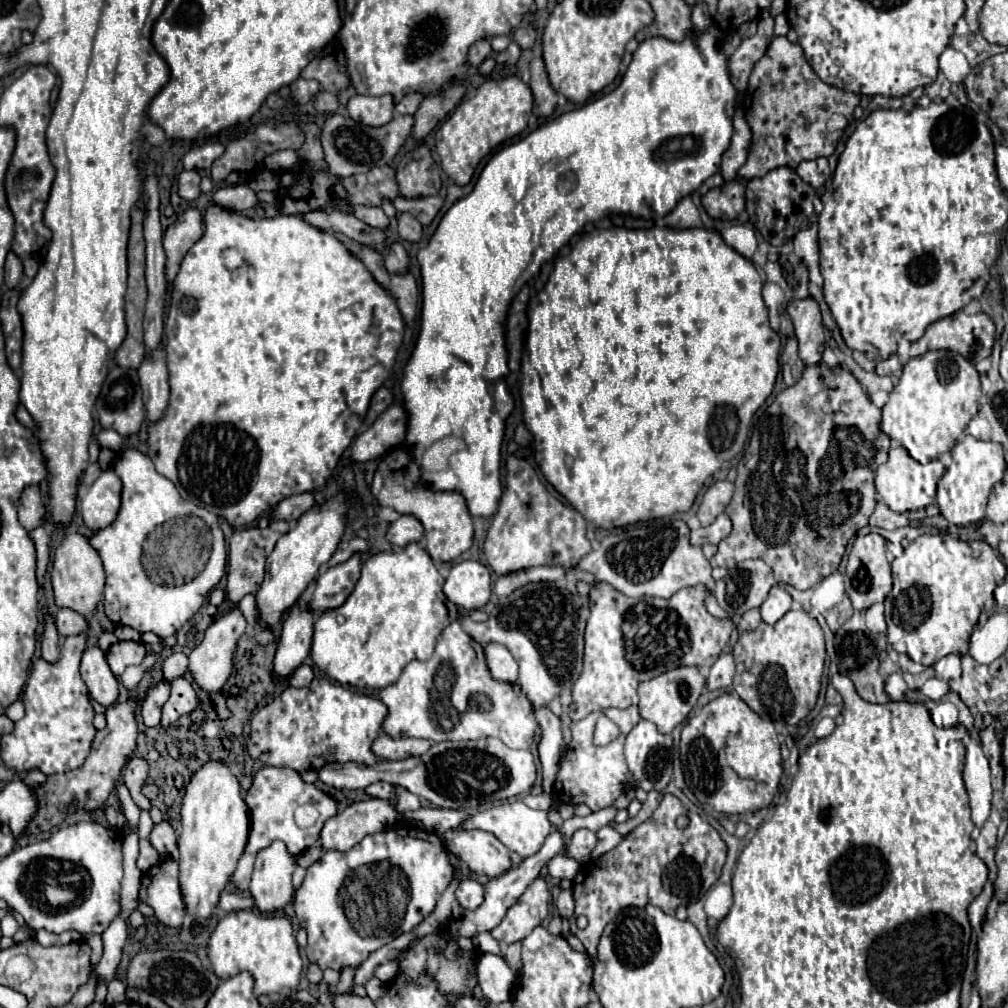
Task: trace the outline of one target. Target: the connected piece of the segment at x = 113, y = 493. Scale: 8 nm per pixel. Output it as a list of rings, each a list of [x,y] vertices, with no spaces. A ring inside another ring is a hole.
[[[112,469],[102,471],[88,493],[80,499],[80,513],[88,529],[104,529],[116,519],[120,509],[120,491],[122,483],[118,475]]]

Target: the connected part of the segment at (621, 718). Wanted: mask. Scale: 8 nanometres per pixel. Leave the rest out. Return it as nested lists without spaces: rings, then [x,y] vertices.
[[[638,707],[606,709],[604,713],[614,723],[620,725],[620,737],[606,747],[596,747],[596,745],[592,745],[592,731],[594,731],[598,713],[592,713],[580,721],[572,721],[570,723],[572,741],[570,741],[570,745],[562,757],[560,771],[558,771],[556,783],[554,783],[554,791],[556,791],[560,801],[564,801],[564,803],[586,803],[592,811],[600,811],[600,809],[612,805],[618,799],[618,795],[624,791],[626,781],[628,781],[628,767],[624,761],[624,739],[630,733],[630,729],[642,719],[638,713]]]

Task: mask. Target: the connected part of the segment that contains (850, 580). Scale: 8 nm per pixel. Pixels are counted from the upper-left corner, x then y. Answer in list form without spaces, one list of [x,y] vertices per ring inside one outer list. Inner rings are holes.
[[[878,533],[860,535],[854,541],[854,547],[850,551],[844,583],[846,583],[846,593],[856,611],[864,611],[874,603],[882,603],[886,595],[892,591],[892,573],[890,573],[890,563],[886,559],[886,549],[884,549],[886,541],[882,539],[884,537],[880,537]]]

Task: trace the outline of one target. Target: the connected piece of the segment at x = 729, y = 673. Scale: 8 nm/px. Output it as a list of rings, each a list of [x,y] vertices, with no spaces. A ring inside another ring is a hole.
[[[722,653],[708,671],[706,687],[708,689],[726,689],[726,687],[730,687],[732,677],[734,677],[734,659],[730,653]]]

